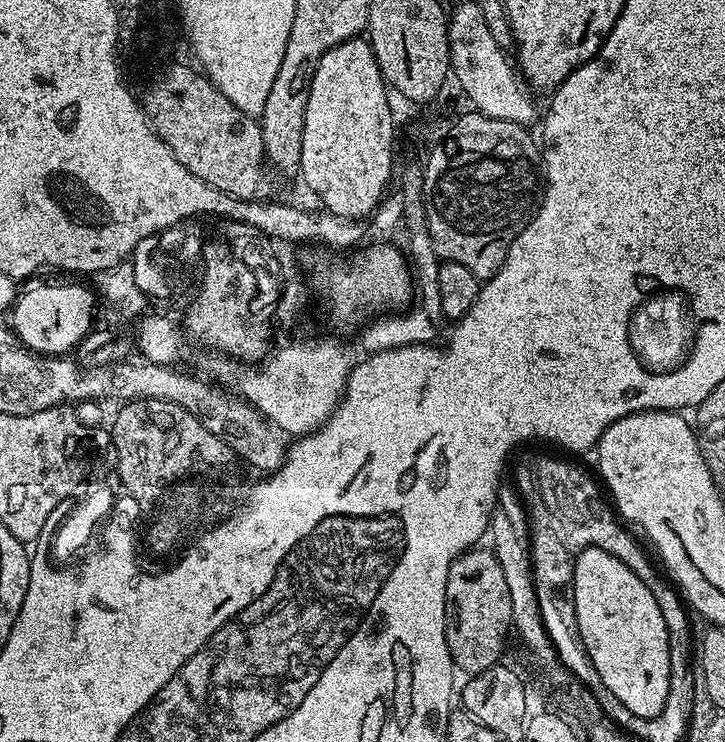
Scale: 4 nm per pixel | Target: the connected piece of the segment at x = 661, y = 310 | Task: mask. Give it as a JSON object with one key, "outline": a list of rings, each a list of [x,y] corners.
{"outline":[[[680,284],[673,288],[661,288],[634,311],[628,308],[628,312],[628,316],[624,316],[624,344],[628,344],[628,352],[632,352],[632,360],[636,360],[640,372],[648,376],[672,376],[676,372],[684,372],[684,368],[688,368],[688,359],[696,356],[698,333],[704,324],[704,316],[699,316],[696,309],[695,290],[680,288]]]}

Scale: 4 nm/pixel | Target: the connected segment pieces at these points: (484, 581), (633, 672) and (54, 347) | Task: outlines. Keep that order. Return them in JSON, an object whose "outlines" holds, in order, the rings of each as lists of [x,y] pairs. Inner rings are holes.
{"outlines":[[[[476,546],[467,552],[462,552],[459,558],[450,566],[450,574],[446,578],[446,642],[448,649],[452,655],[452,663],[457,669],[460,668],[464,674],[475,674],[492,668],[494,665],[501,663],[504,652],[504,639],[507,638],[508,632],[510,636],[510,629],[512,628],[512,611],[510,610],[510,586],[506,586],[506,577],[502,574],[502,566],[496,561],[496,556],[487,547]]],[[[587,548],[579,553],[576,564],[572,566],[572,597],[580,640],[594,670],[598,670],[598,678],[602,678],[602,686],[606,686],[606,690],[610,690],[610,694],[614,694],[614,698],[638,718],[654,718],[662,714],[670,690],[670,642],[666,618],[662,618],[654,594],[646,590],[646,582],[642,582],[624,560],[604,550]]],[[[35,276],[21,283],[21,291],[10,309],[10,326],[19,343],[37,355],[64,356],[72,348],[78,348],[93,329],[96,298],[92,291],[74,281],[77,279],[45,276],[48,277],[44,280]]]]}

